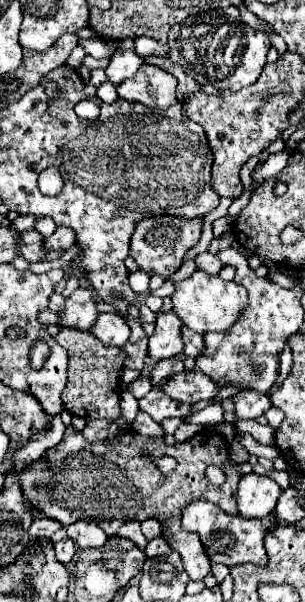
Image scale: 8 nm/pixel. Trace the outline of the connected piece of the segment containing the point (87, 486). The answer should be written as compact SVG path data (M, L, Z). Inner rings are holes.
M202 429L192 439L184 443L176 443L168 447L164 441L148 441L148 437L140 437L136 431L120 433L110 447L102 447L102 443L88 443L82 433L72 433L62 439L56 447L52 447L46 459L32 463L20 475L20 485L24 497L32 501L46 517L60 521L62 525L70 525L78 519L92 521L104 529L106 535L116 535L124 521L136 519L144 521L148 517L156 517L162 523L162 535L168 545L180 553L184 569L190 579L202 581L210 573L210 559L204 553L202 543L196 539L176 539L174 535L182 531L180 527L180 513L186 505L196 499L216 501L222 511L236 515L236 487L242 475L238 473L236 465L226 467L226 483L212 485L206 479L206 467L216 465L224 467L228 463L228 445L220 433L214 429ZM148 451L150 457L142 455ZM170 455L178 461L178 467L172 473L162 473L154 469L152 457Z

